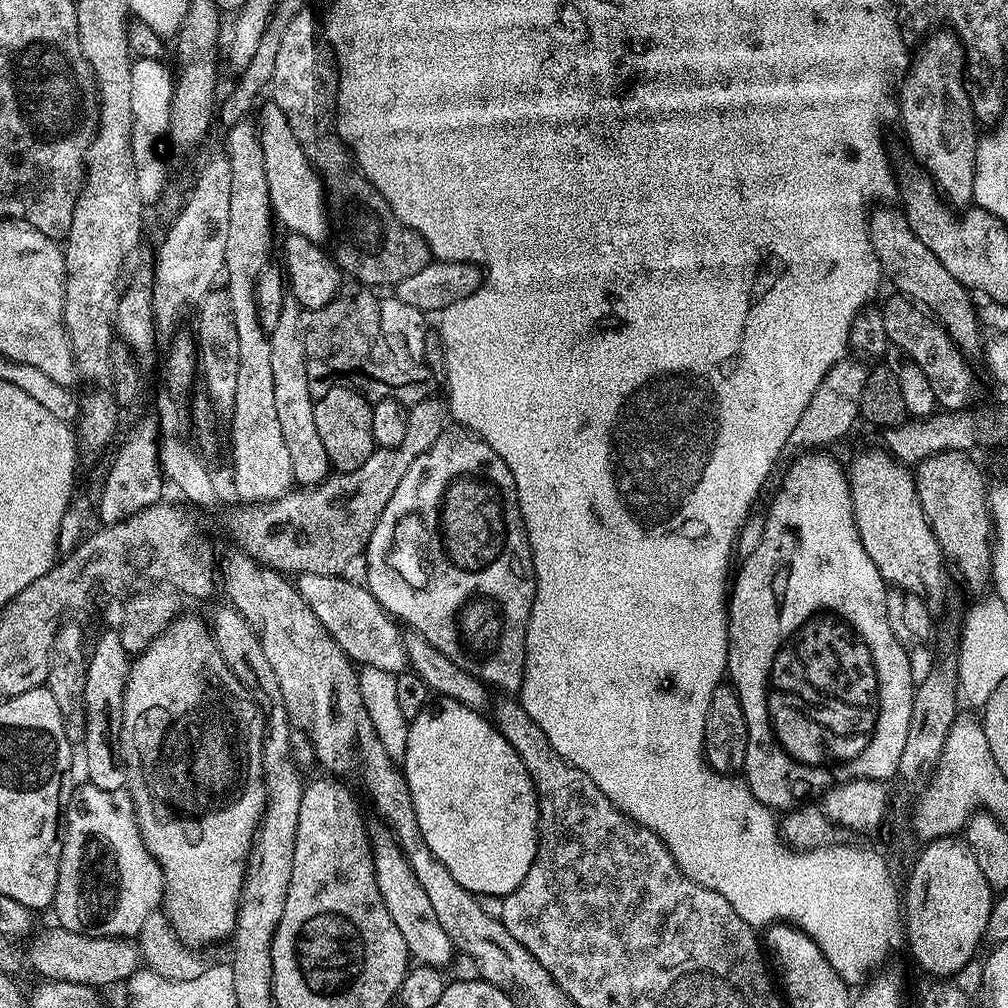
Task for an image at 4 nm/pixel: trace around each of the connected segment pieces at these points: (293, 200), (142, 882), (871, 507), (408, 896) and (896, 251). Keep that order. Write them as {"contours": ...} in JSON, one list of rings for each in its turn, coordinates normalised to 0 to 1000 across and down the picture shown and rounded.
{"contours":[[[[271,99],[260,102],[262,103],[254,119],[252,118],[252,130],[264,168],[266,195],[269,197],[271,213],[277,221],[279,219],[284,224],[286,230],[298,232],[318,243],[322,241],[326,228],[329,228],[320,183],[304,157],[280,107]]],[[[86,776],[80,778],[80,782],[72,788],[71,795],[65,798],[54,906],[60,912],[57,913],[59,920],[67,925],[76,925],[82,929],[134,930],[141,915],[145,915],[145,911],[149,911],[149,907],[160,900],[163,892],[163,865],[143,840],[130,789],[123,784],[110,786],[97,784],[97,780]]],[[[853,448],[845,456],[845,461],[840,461],[841,488],[845,491],[845,509],[849,515],[849,525],[855,534],[855,542],[871,562],[875,573],[884,582],[891,583],[894,587],[910,590],[918,596],[925,605],[931,604],[937,595],[937,563],[932,538],[925,528],[924,518],[916,508],[915,498],[912,497],[909,485],[909,473],[898,461],[894,460],[884,448]]],[[[379,815],[365,817],[365,830],[369,836],[371,851],[371,871],[375,875],[375,883],[379,887],[379,895],[383,895],[383,903],[387,903],[387,911],[391,911],[391,919],[403,931],[405,947],[413,956],[425,956],[429,960],[439,961],[440,956],[448,952],[450,938],[447,931],[438,923],[435,915],[435,907],[431,907],[431,899],[427,899],[427,891],[423,891],[423,883],[411,871],[411,863],[407,863],[407,855],[395,839],[391,827]]],[[[873,204],[861,215],[861,235],[865,241],[865,249],[869,251],[873,265],[885,277],[890,291],[908,298],[914,306],[920,308],[933,322],[940,328],[940,334],[948,344],[957,351],[971,350],[974,345],[974,322],[969,316],[969,303],[964,302],[961,287],[957,286],[927,256],[927,252],[903,228],[901,217],[892,205]]]]}

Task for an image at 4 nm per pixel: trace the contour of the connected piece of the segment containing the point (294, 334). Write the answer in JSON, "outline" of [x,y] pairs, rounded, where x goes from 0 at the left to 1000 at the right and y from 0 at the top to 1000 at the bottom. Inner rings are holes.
{"outline":[[[288,292],[280,300],[276,319],[265,330],[265,334],[268,339],[268,367],[272,370],[272,403],[276,419],[280,422],[284,446],[288,449],[288,462],[292,462],[290,475],[298,482],[313,482],[325,475],[327,461],[323,442],[319,442],[319,435],[315,435],[315,422],[312,419],[312,396],[305,382],[302,314],[297,300]]]}

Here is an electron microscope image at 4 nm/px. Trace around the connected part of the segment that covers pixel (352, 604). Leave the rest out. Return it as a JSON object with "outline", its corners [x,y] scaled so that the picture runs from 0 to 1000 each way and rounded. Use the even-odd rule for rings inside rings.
{"outline":[[[299,568],[294,575],[294,580],[300,593],[312,606],[313,612],[320,619],[320,623],[335,637],[337,644],[350,658],[360,662],[381,664],[390,669],[402,666],[406,660],[403,639],[396,618],[382,606],[377,597],[360,578],[349,577],[341,571],[327,571],[317,569]]]}

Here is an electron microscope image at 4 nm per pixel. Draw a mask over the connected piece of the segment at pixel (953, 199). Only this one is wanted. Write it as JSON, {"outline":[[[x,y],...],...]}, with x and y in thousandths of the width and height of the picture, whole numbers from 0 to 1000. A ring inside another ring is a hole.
{"outline":[[[936,31],[918,35],[908,49],[891,83],[891,119],[893,115],[901,143],[932,193],[941,203],[959,203],[966,188],[970,120],[964,113],[964,95],[956,84],[956,48],[947,32]]]}

